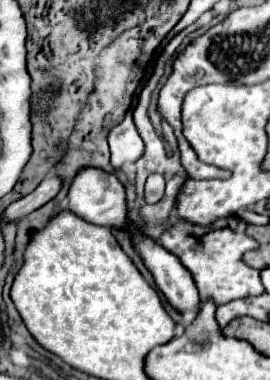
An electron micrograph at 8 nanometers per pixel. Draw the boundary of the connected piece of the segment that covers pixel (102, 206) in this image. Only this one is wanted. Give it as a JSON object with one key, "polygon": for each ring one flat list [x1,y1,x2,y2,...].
{"polygon":[[81,167,81,171,77,171,69,187,67,199,69,199,69,211,73,211,75,215,79,215,89,223,117,227,117,229,131,229,131,223,127,219,125,189,113,173,97,171,97,167]]}

